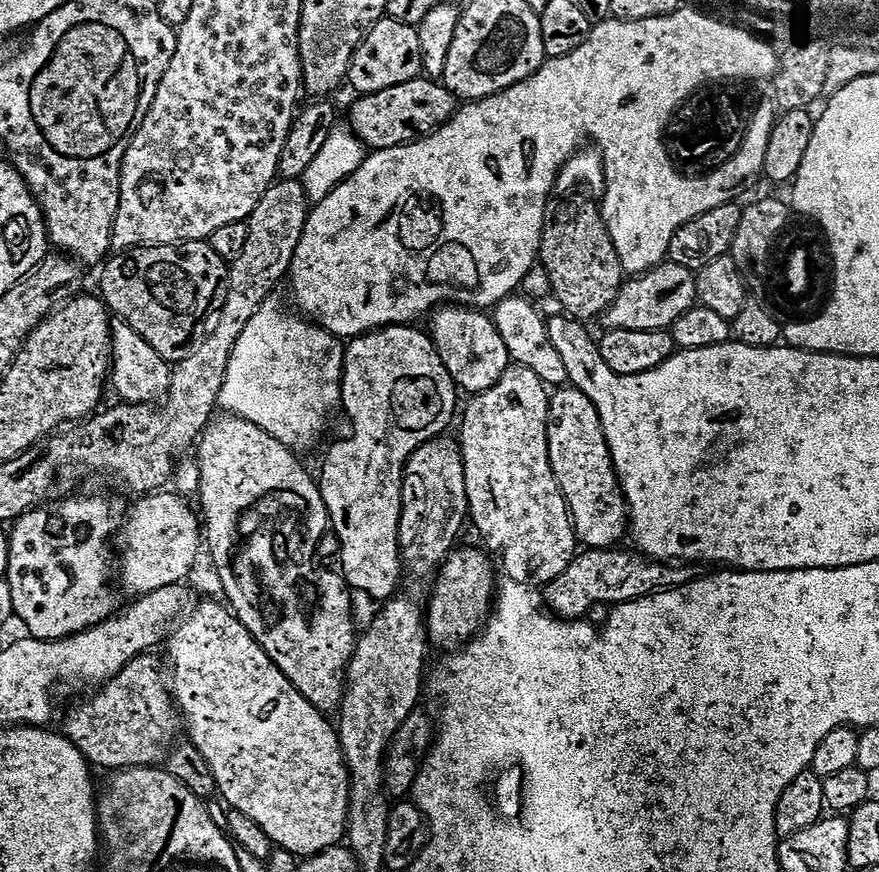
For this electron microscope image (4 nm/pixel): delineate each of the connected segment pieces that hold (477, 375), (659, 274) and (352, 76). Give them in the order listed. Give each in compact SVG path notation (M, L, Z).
M463 306L441 307L431 313L430 319L432 343L457 389L464 391L465 388L468 394L479 394L496 385L510 361L506 342L502 342L502 334L498 334L495 319L483 311Z
M671 262L659 264L649 272L636 274L621 284L620 292L608 311L602 317L605 329L621 328L622 330L658 330L671 329L674 322L686 314L686 310L697 307L696 272L686 266Z
M385 18L379 20L369 30L362 43L356 47L356 52L352 56L352 64L348 68L347 83L352 84L356 94L381 92L390 90L390 86L398 86L402 82L419 80L423 72L424 63L419 31L413 25Z

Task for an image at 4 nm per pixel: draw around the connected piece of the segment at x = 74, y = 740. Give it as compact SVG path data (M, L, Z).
M152 654L139 656L123 665L120 673L97 692L100 693L93 704L84 704L69 714L68 721L62 727L63 735L87 758L89 765L96 767L97 764L100 770L159 765L165 759L166 749L173 743L176 724L178 728L178 709L165 681L164 684L160 681L160 668Z

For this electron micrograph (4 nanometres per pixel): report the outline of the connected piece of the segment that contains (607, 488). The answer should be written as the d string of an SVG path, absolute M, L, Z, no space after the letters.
M560 386L551 393L548 402L548 461L554 478L560 487L560 493L568 503L568 512L572 515L572 527L576 529L577 541L588 550L608 550L620 539L625 539L630 521L626 515L624 493L620 491L620 479L612 465L612 455L604 441L604 432L600 429L600 419L590 398L577 388Z

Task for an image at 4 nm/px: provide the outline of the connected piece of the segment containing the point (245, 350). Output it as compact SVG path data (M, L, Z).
M272 303L261 304L233 346L218 404L227 415L254 422L254 426L266 430L266 434L278 438L278 442L287 448L301 450L310 447L323 434L332 411L341 407L340 384L344 381L345 345L341 337L327 332L319 324L313 324L300 314L291 316Z

